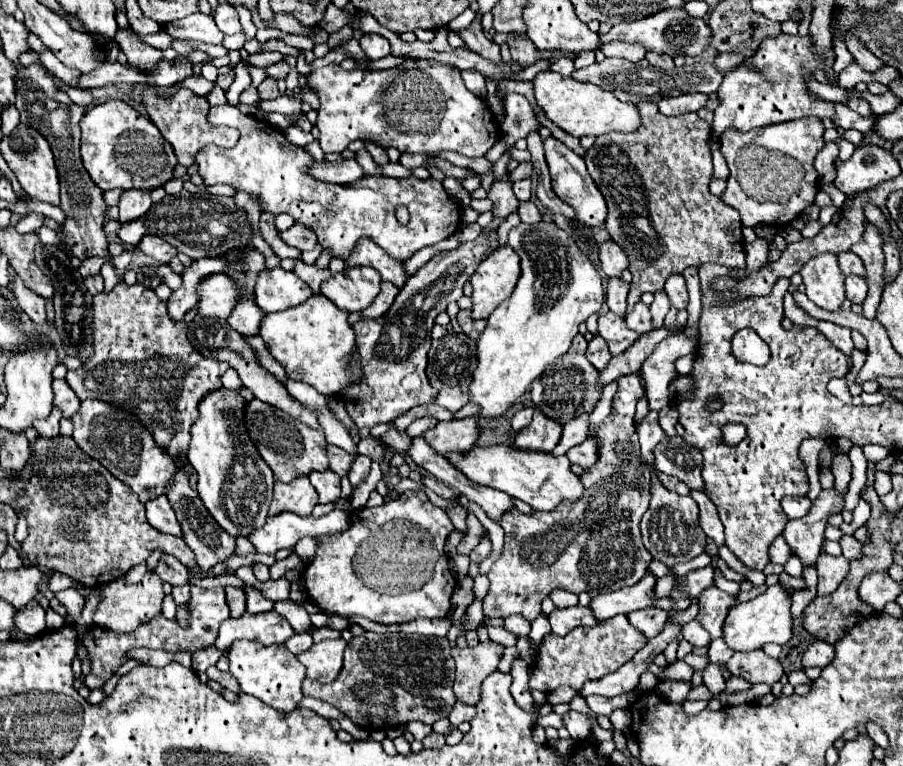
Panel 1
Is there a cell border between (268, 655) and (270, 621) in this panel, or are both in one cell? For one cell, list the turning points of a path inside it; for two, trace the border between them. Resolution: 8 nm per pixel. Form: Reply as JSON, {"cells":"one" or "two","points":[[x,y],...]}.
{"cells":"two","points":[[226,653],[226,651],[231,647],[231,644],[234,643],[234,641],[240,639],[257,641],[261,644],[264,644],[265,646],[284,644]]}

